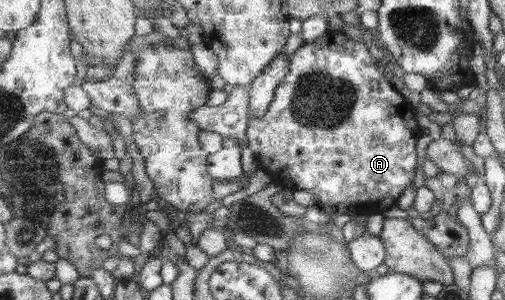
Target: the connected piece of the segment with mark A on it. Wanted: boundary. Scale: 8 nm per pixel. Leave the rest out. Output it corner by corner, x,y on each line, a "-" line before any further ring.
327,31
321,38
310,44
301,45
291,56
288,74
282,79
276,89
275,97
270,101
269,107
262,116
251,116
247,128
248,146
255,153
256,164
270,176
271,183
282,186
292,191
307,189
315,196
315,202
332,219
334,215
345,213
351,217
356,215
371,215
371,213
384,213
391,215
397,212
397,205
401,195
413,183
419,167
419,153
417,141
421,137
422,129
417,125
417,116
413,107
393,85
389,78
379,67
379,61
369,53
365,42
355,42
342,31

